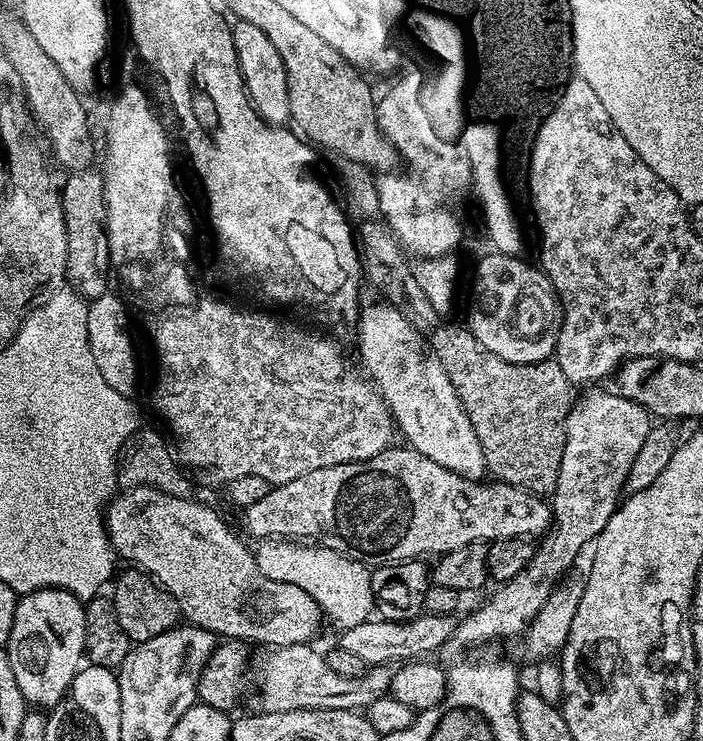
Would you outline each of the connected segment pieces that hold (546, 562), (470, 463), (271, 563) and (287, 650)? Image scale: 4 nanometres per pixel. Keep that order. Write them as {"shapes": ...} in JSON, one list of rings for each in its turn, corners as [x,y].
{"shapes":[[[[592,386],[585,392],[588,393],[581,400],[579,397],[572,404],[565,420],[565,449],[556,488],[550,495],[554,530],[539,541],[540,548],[538,544],[522,571],[503,581],[497,587],[500,589],[473,616],[457,623],[455,643],[480,644],[503,636],[523,637],[556,585],[569,575],[568,567],[575,562],[584,544],[591,545],[604,533],[606,522],[610,522],[620,507],[620,488],[622,492],[627,485],[638,450],[642,450],[642,442],[646,442],[654,420],[641,404],[620,395],[619,391],[603,392],[600,386]]],[[[375,299],[359,305],[360,325],[356,328],[356,344],[360,347],[363,371],[383,396],[399,435],[401,432],[408,439],[405,440],[407,447],[426,454],[426,458],[438,462],[438,466],[446,466],[446,470],[454,474],[483,477],[486,469],[482,446],[438,358],[429,351],[418,330],[406,322],[403,312],[387,299]]],[[[268,538],[261,544],[264,545],[254,552],[261,574],[306,590],[323,615],[337,624],[337,629],[353,628],[373,615],[372,573],[359,560],[352,560],[315,542],[297,542],[292,538]]],[[[311,643],[272,648],[265,651],[264,661],[260,664],[260,708],[266,712],[294,712],[296,710],[364,710],[375,700],[383,697],[391,689],[393,669],[388,666],[372,666],[364,675],[354,678],[342,678],[330,670],[327,659],[315,652]]]]}

